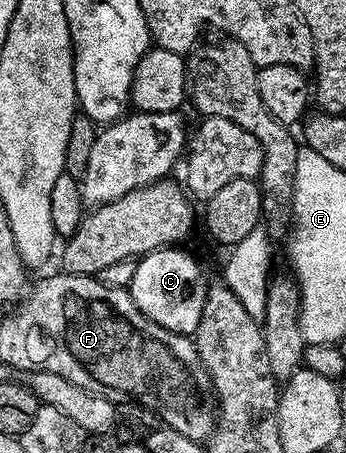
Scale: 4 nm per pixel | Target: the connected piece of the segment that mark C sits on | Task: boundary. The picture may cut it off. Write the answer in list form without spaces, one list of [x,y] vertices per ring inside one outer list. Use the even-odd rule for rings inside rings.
[[[183,248],[154,250],[138,259],[138,263],[129,289],[131,298],[139,305],[141,312],[166,330],[194,332],[203,315],[207,298],[202,264]]]

